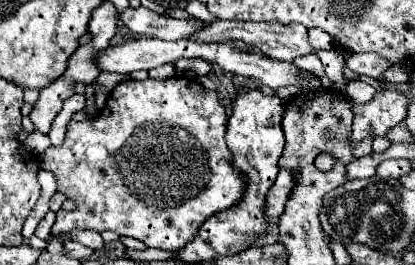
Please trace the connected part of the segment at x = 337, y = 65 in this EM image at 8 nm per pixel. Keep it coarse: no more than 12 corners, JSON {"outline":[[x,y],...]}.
{"outline":[[316,51],[332,89],[344,91],[346,59],[330,51]]}

